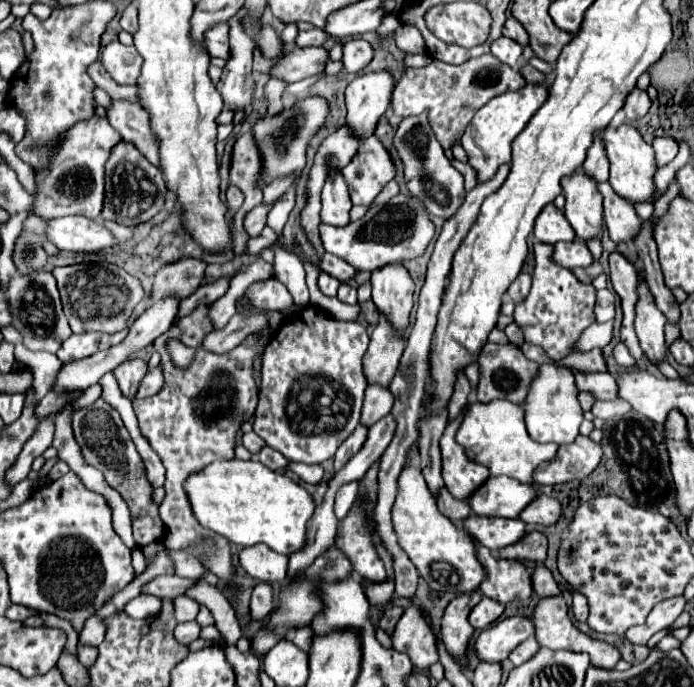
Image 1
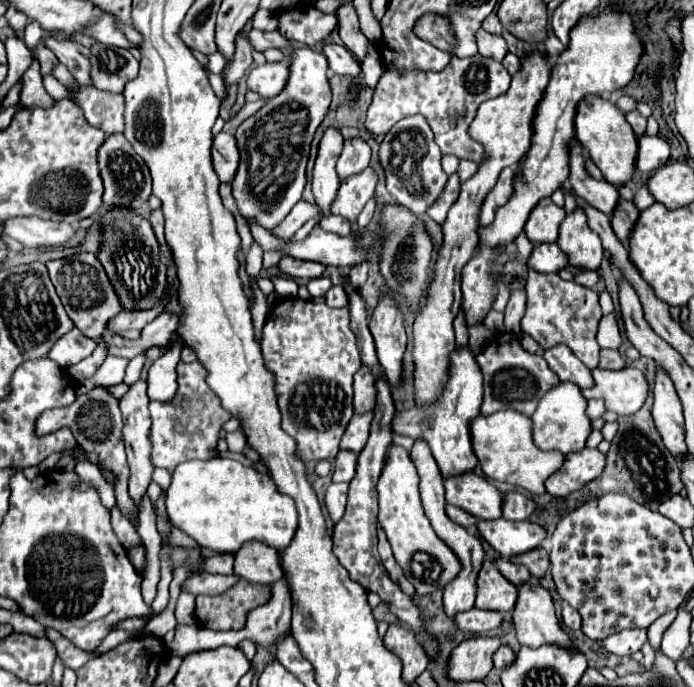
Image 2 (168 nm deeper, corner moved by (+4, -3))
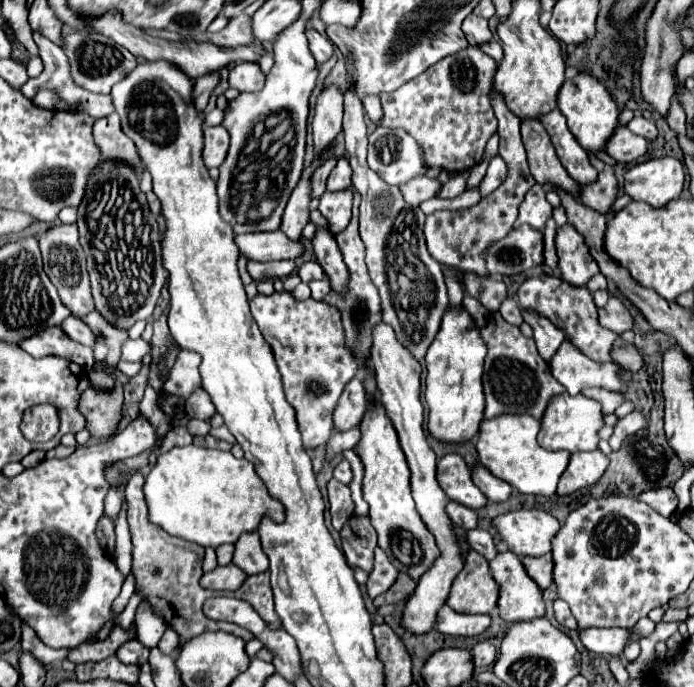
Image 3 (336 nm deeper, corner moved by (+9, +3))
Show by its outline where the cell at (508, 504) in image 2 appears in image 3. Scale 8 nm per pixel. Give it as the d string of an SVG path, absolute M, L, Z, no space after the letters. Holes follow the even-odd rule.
M477 464L473 468L473 482L475 486L491 500L491 502L505 502L511 498L513 488L505 482L495 478L487 468L483 468L481 464Z

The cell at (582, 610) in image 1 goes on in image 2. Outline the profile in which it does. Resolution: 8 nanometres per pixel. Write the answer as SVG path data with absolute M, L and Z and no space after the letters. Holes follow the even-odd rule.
M568 604L562 606L562 622L572 628L572 630L578 630L580 628L580 616L578 612L574 612L574 608L570 608Z

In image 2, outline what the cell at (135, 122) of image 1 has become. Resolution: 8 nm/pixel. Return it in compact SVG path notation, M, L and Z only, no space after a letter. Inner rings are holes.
M94 86L68 88L70 100L82 108L86 120L106 134L122 132L124 128L124 100L122 94L98 92Z

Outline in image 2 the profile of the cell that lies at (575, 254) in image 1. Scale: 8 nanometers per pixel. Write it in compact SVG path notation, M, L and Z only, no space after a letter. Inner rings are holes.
M536 244L528 266L536 272L558 272L566 268L566 256L562 256L562 250L556 244Z

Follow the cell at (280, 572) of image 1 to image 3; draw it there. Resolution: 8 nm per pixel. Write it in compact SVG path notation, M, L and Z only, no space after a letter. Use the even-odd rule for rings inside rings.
M257 532L241 534L241 538L235 542L235 554L233 564L239 566L247 576L261 574L269 570L269 560L265 552L261 550L261 542L257 538Z

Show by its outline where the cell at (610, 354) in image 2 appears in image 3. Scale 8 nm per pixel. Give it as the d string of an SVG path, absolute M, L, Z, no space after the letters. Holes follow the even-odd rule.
M617 338L617 342L613 344L613 360L615 364L619 364L625 370L641 370L643 366L643 356L637 352L637 348L633 344L627 344L623 338Z

